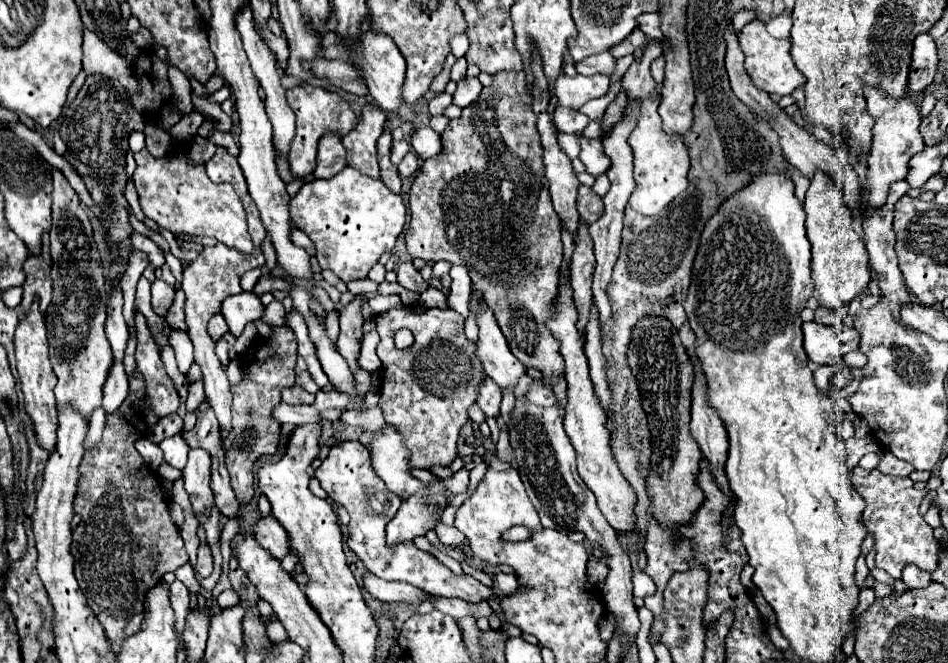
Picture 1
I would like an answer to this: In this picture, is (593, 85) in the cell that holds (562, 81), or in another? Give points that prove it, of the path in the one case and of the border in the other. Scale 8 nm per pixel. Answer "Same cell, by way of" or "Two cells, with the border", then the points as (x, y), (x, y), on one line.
Same cell, by way of (577, 84)

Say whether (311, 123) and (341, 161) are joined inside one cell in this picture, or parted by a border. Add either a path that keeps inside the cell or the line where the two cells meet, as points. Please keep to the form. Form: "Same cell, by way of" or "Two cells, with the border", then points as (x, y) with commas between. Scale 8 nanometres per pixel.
Two cells, with the border (312, 175), (316, 168), (316, 157), (318, 154), (319, 140), (325, 134), (331, 133), (332, 131), (334, 133), (339, 133), (342, 136)

